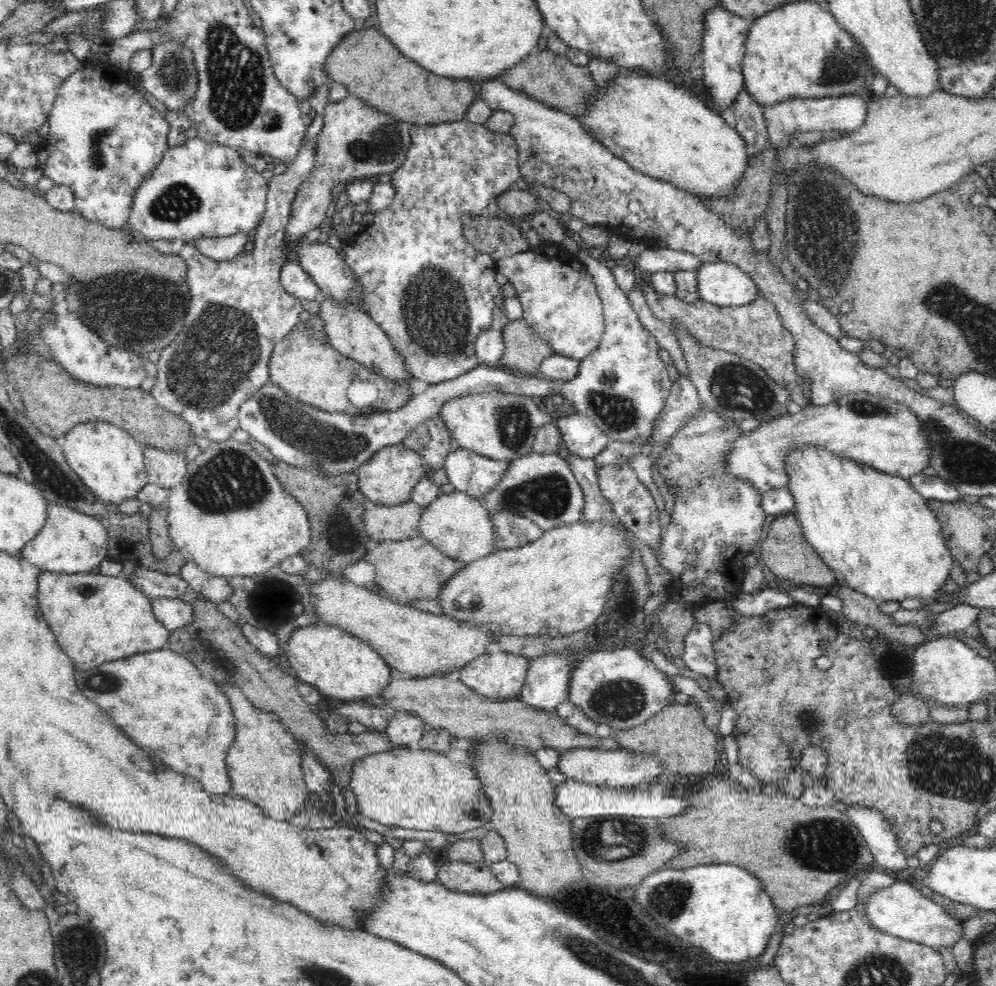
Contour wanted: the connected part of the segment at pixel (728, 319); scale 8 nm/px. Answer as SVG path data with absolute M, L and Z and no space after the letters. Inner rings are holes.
M651 285L642 287L646 291L646 299L656 317L670 323L676 321L682 329L688 327L692 335L696 335L702 345L725 350L760 365L770 378L780 386L787 387L796 379L796 365L794 364L795 340L792 333L783 325L775 306L763 297L746 306L715 305L701 298L687 303L676 296L666 296L656 293Z

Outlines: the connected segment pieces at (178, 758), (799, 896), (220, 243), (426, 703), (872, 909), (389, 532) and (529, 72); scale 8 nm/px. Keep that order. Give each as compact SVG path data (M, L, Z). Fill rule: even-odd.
M162 647L145 653L136 653L126 658L112 659L98 668L76 672L76 686L84 690L84 696L98 704L110 720L148 754L156 754L166 766L187 777L201 782L203 789L212 794L228 793L231 780L225 765L226 754L235 735L235 718L226 695L212 678L202 674L186 655Z
M711 779L710 782L718 784L718 790L708 788L692 796L692 810L676 818L662 818L664 835L684 842L684 852L680 856L674 856L674 860L668 862L667 866L706 866L706 862L744 866L745 870L758 876L777 909L786 912L809 905L818 906L827 898L830 890L834 890L848 878L860 876L872 869L874 855L846 812L840 812L831 806L808 808L799 798L788 797L786 794L764 796L764 792L761 792L754 796L754 792L746 792L742 784L730 782L730 779Z
M236 233L222 238L202 238L196 242L200 253L218 261L232 261L242 253L247 252L253 236L246 233Z
M446 674L430 675L429 677L402 677L392 680L390 686L380 694L384 698L386 708L390 712L406 710L416 713L424 722L432 727L445 728L452 737L464 743L490 736L502 736L512 743L523 746L535 753L541 748L552 748L559 753L576 748L593 748L602 750L622 750L616 736L600 738L584 733L570 726L556 710L545 711L526 704L522 699L493 700L477 693L465 685L460 678Z
M896 882L876 894L867 905L870 923L889 935L930 948L952 948L964 938L964 921L950 914L947 908L927 898L908 882Z
M411 500L399 505L370 503L363 514L363 526L374 542L420 536L421 510Z
M547 49L534 50L522 62L509 68L502 73L500 80L512 90L541 102L546 106L552 107L558 111L565 112L575 119L580 119L588 114L590 106L598 100L598 94L601 93L601 87L594 81L589 68L584 66L574 66L574 70L563 70L558 66L557 54Z

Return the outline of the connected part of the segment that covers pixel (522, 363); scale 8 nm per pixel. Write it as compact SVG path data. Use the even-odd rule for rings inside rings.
M523 318L509 320L501 331L505 347L499 366L505 370L536 374L542 360L554 353L546 339Z

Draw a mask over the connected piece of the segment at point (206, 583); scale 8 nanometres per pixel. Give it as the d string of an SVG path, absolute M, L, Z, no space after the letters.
M192 560L182 566L179 575L199 594L200 598L204 597L215 605L228 602L234 596L234 585L230 583L229 577L205 573Z

